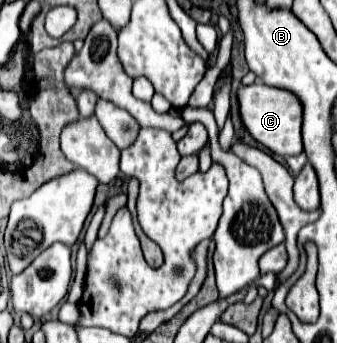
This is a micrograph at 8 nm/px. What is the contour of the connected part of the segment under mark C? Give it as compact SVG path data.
M253 83L247 87L239 87L239 109L243 125L249 129L249 133L273 153L289 157L299 155L303 151L303 105L295 93L269 85L265 87L265 83Z

